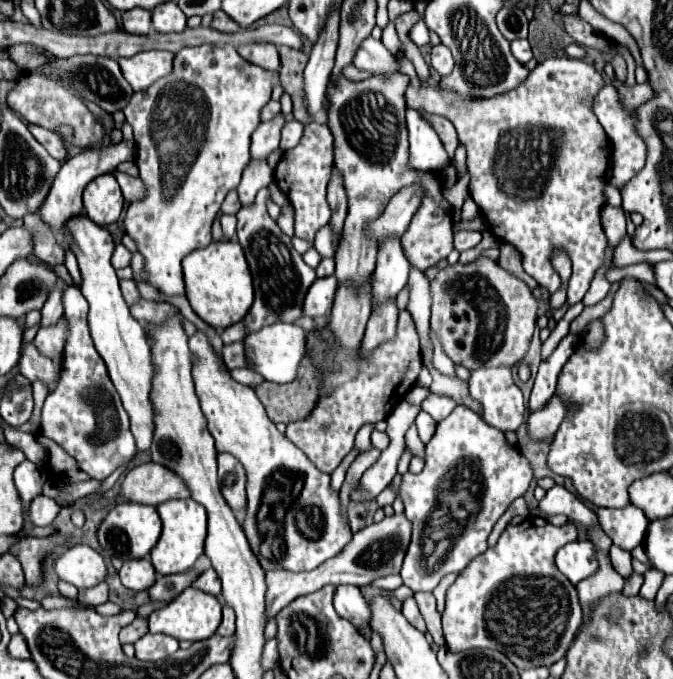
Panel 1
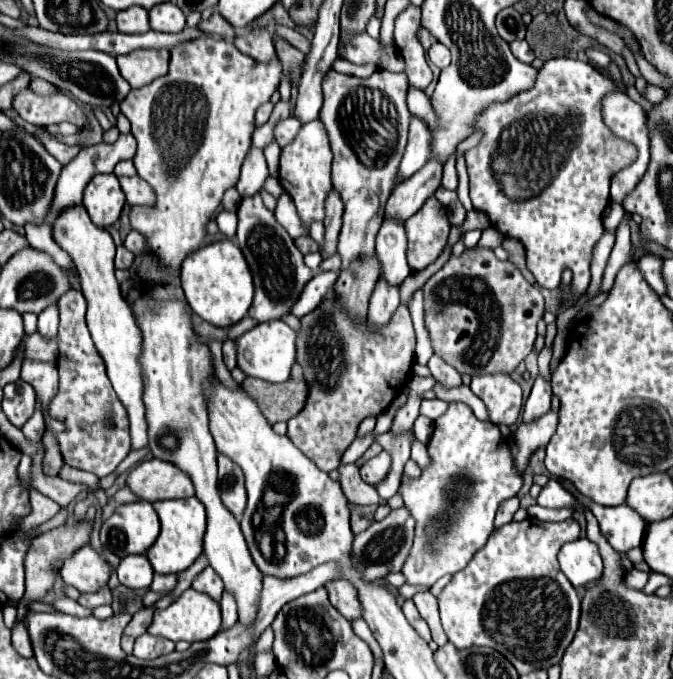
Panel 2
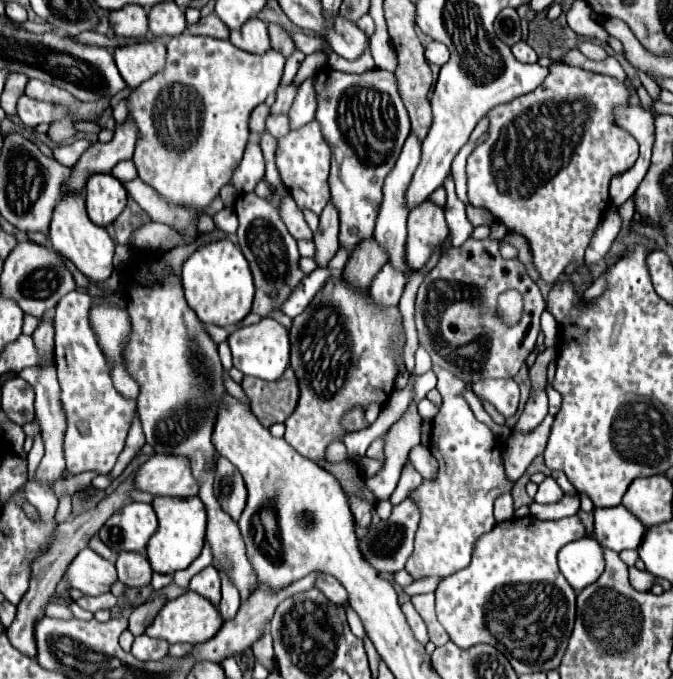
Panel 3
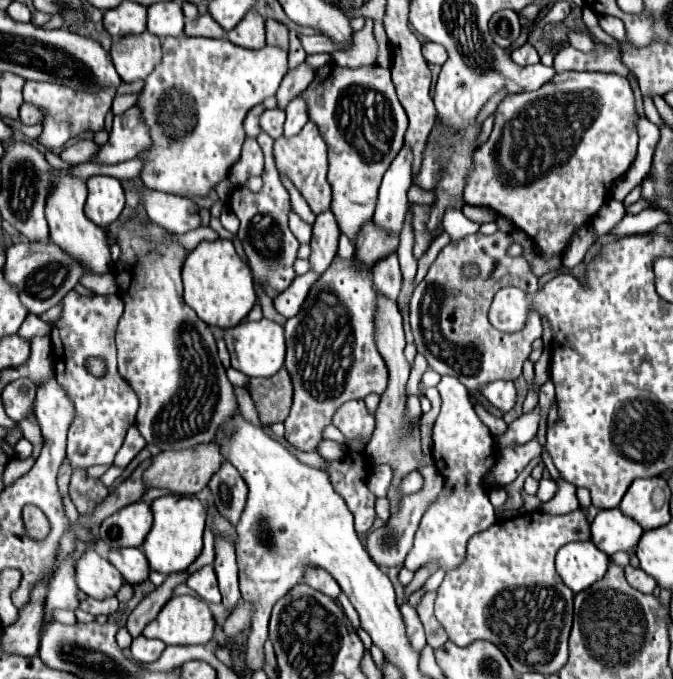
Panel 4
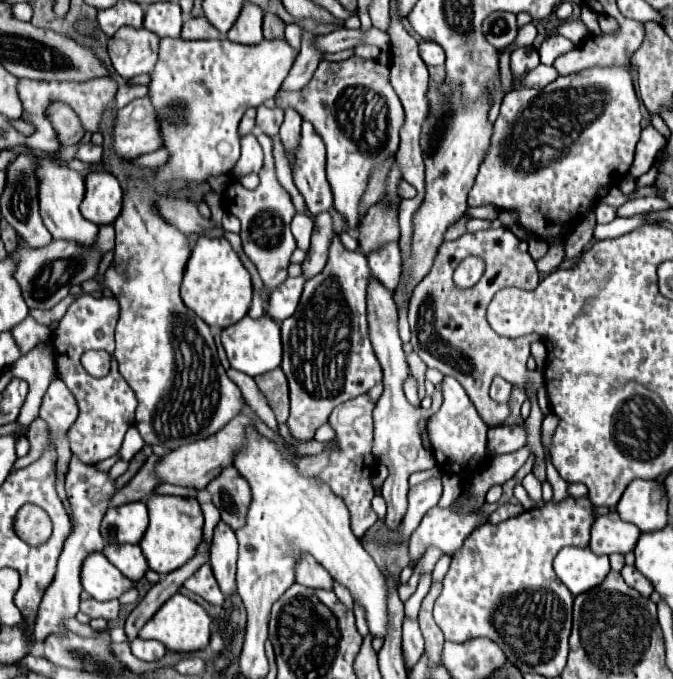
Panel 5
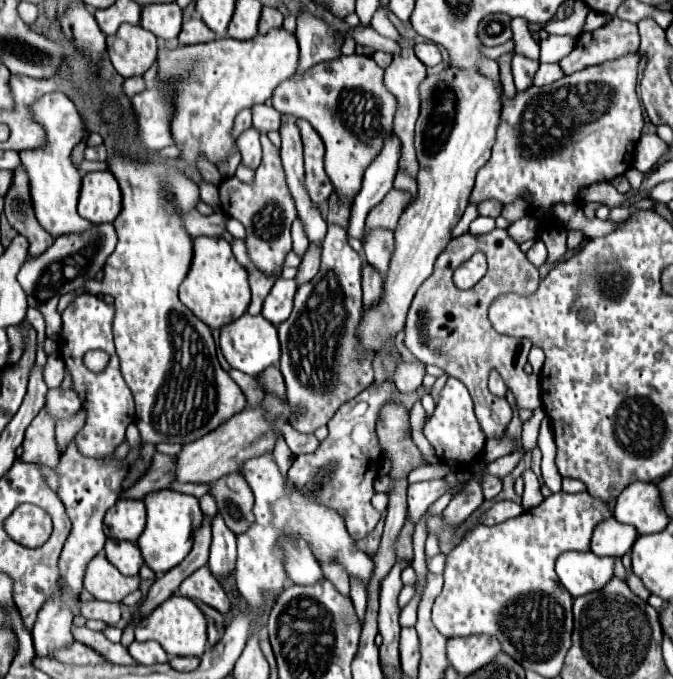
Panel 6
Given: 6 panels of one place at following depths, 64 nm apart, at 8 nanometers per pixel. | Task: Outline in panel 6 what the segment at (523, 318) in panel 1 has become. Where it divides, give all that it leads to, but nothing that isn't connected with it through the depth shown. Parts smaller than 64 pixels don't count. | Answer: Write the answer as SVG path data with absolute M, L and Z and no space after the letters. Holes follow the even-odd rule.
M494 228L488 234L464 234L450 240L434 264L432 276L422 282L408 310L404 344L420 362L442 368L448 376L458 378L468 388L474 400L476 418L486 436L500 436L512 418L512 410L506 398L494 398L488 392L488 376L492 370L498 370L498 374L504 378L506 386L514 392L520 408L534 410L542 406L540 376L524 372L532 342L528 338L510 338L496 334L488 320L488 306L498 294L532 294L538 284L538 268L526 258L518 242L508 236L508 230ZM474 252L486 254L488 272L474 288L458 290L452 282L452 272Z

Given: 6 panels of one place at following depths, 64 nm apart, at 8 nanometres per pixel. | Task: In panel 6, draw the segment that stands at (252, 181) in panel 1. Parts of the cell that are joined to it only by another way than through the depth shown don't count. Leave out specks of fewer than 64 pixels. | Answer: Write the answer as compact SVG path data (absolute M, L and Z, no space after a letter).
M248 128L236 140L240 154L242 154L242 164L252 170L256 170L256 166L260 166L260 158L262 158L262 146L260 146L258 136L260 136L260 132L256 128Z

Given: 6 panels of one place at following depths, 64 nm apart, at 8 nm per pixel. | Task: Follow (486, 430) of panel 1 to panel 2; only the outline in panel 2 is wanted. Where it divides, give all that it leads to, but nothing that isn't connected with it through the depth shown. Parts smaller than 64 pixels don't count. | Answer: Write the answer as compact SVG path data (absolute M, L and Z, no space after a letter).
M450 402L450 408L446 410L446 414L440 416L440 418L434 422L434 434L432 434L432 438L430 438L430 442L428 442L428 456L430 456L430 464L422 470L422 476L420 476L420 478L406 478L406 476L404 476L404 478L402 478L402 486L400 486L398 492L400 492L402 500L404 500L404 506L408 508L408 512L412 514L412 518L416 520L414 544L412 544L410 556L408 556L406 562L404 562L402 574L406 576L406 584L412 584L412 586L428 586L428 588L430 588L438 578L442 578L442 576L446 576L446 574L456 574L456 572L460 572L462 568L466 568L466 564L472 560L472 556L486 544L488 536L490 536L492 530L494 530L494 516L496 516L500 504L502 504L504 500L508 500L508 498L514 498L514 496L520 492L520 488L522 488L522 484L524 484L524 472L518 470L518 466L516 466L516 462L514 462L514 456L512 456L512 450L510 450L508 442L502 438L498 426L492 424L492 422L482 422L482 420L478 420L478 418L472 414L472 410L470 410L468 406L464 406L464 404L460 404L460 402Z

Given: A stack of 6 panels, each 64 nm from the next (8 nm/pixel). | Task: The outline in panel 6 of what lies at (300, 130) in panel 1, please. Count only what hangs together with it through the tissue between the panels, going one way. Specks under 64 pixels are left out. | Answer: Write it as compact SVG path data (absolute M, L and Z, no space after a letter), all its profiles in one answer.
M258 104L258 106L252 106L252 118L254 118L254 128L262 134L268 134L268 132L280 128L282 114L272 106Z

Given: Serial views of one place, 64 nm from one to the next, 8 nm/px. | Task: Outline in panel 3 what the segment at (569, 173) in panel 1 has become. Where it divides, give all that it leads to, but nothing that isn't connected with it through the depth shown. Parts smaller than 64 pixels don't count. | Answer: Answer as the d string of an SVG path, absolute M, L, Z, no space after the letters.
M556 60L556 62L552 62L548 66L548 76L544 78L544 82L536 90L532 90L532 92L524 94L524 96L518 96L518 98L514 98L508 104L494 106L488 112L488 122L490 122L488 138L482 144L478 144L478 148L474 148L472 154L468 156L466 172L468 172L468 200L470 200L470 204L476 206L476 208L486 208L494 216L494 220L498 220L500 224L504 224L508 228L508 232L516 232L516 234L520 234L520 236L524 236L528 240L530 252L532 252L532 262L534 262L536 270L540 272L540 278L546 284L550 284L550 286L560 280L560 276L564 274L568 264L574 264L576 270L586 268L584 252L586 252L588 244L592 242L596 230L598 230L598 224L602 220L602 212L606 212L608 206L610 206L610 202L608 202L610 200L610 196L608 196L610 180L616 174L622 174L628 168L632 168L636 158L638 158L638 142L628 132L620 130L614 124L612 108L616 104L620 104L620 102L628 102L628 90L616 78L610 78L610 76L604 76L604 74L596 74L596 72L590 72L590 70L584 70L584 68L578 68L578 66L570 66L570 64L564 64L564 62Z

